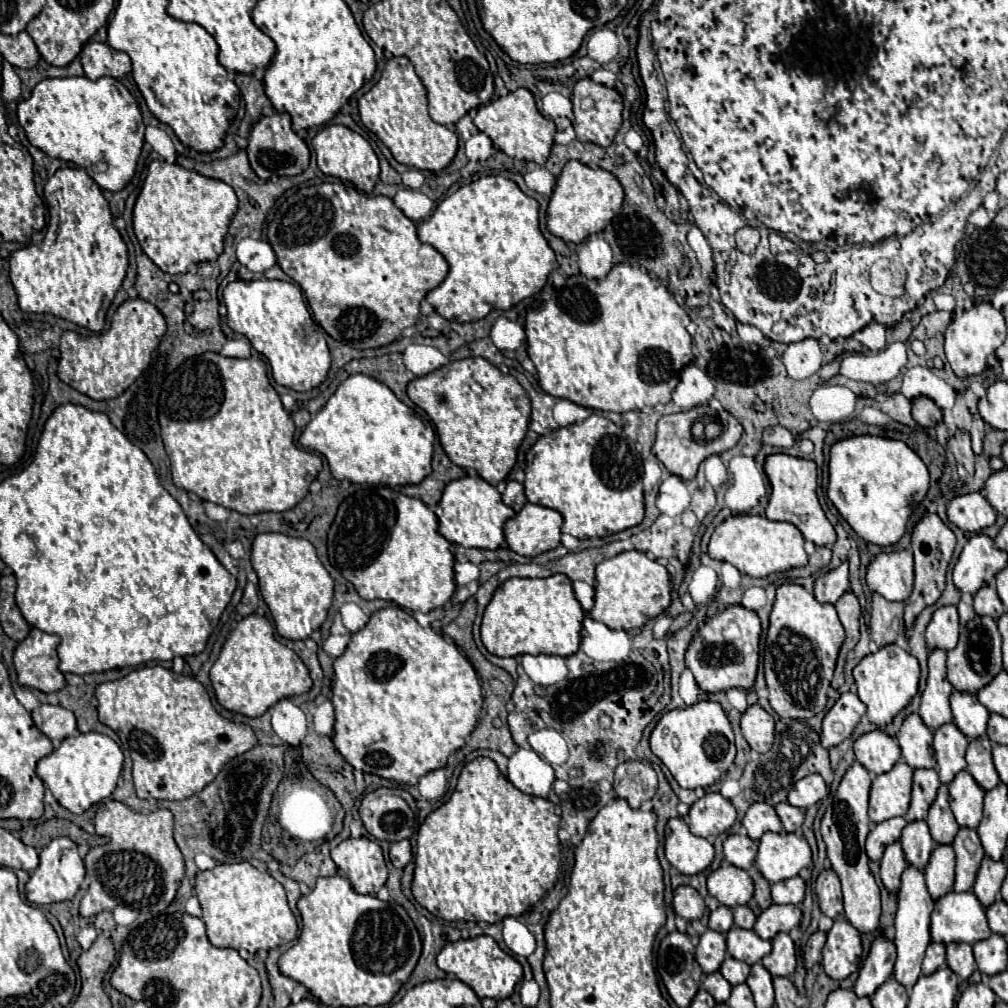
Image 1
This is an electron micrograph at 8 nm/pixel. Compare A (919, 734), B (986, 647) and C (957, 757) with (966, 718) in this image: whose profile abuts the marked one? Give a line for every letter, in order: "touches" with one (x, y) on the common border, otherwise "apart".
A: apart
B: touches (964, 691)
C: touches (960, 730)

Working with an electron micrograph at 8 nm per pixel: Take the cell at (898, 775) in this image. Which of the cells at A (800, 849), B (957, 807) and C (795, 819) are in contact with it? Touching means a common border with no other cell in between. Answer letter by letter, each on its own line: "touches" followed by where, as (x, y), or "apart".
A: apart
B: apart
C: apart

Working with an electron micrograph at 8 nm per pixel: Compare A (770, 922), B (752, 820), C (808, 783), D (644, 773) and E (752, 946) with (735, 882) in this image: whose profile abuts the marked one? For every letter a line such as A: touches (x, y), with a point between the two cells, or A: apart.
A: apart
B: apart
C: apart
D: apart
E: apart

